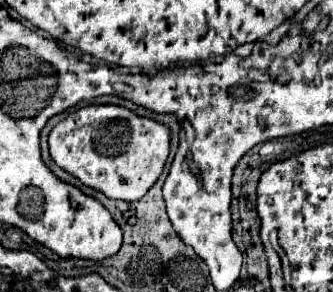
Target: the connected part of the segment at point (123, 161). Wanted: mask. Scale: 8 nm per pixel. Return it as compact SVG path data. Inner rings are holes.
M116 104L84 106L50 132L52 160L82 184L114 200L140 200L158 180L170 154L170 126Z

